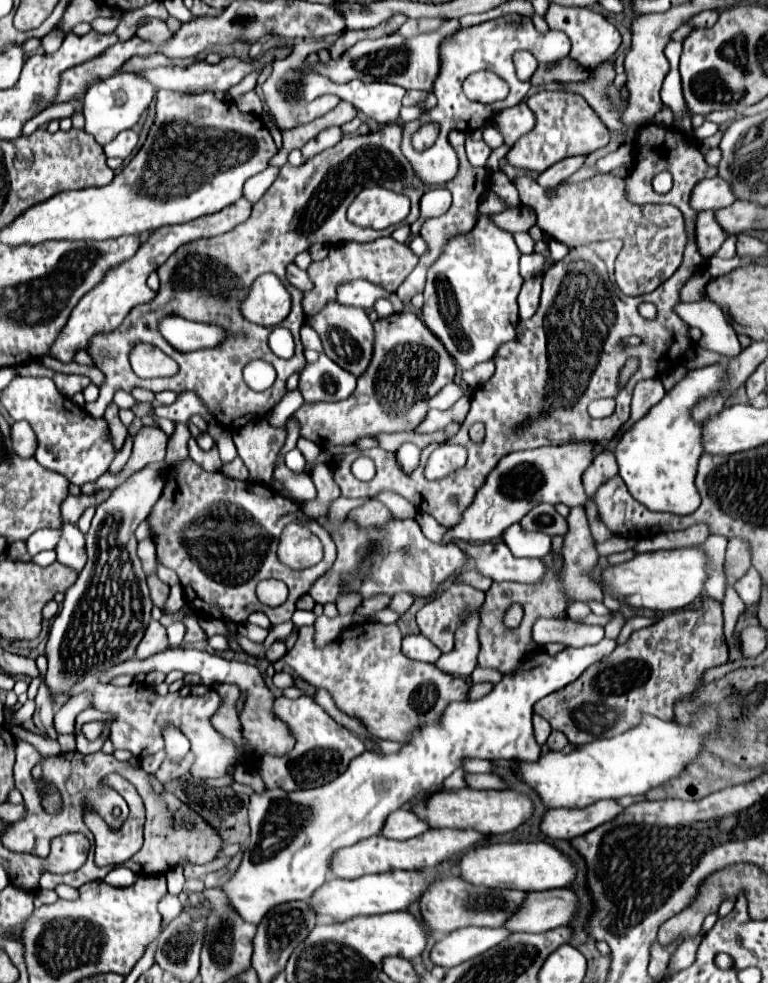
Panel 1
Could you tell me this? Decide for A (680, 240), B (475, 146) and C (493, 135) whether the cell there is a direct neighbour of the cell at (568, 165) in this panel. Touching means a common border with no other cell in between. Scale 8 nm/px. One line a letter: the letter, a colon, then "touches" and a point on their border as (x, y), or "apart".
A: touches (546, 185)
B: apart
C: apart

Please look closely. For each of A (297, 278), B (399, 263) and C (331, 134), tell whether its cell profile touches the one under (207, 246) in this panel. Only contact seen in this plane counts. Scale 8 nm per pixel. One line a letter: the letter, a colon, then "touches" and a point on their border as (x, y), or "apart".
A: touches (288, 279)
B: touches (359, 242)
C: touches (326, 149)

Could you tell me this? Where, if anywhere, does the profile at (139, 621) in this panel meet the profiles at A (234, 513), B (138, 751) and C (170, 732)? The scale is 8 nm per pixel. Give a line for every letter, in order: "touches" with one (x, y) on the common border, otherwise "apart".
A: touches (160, 495)
B: touches (84, 677)
C: apart

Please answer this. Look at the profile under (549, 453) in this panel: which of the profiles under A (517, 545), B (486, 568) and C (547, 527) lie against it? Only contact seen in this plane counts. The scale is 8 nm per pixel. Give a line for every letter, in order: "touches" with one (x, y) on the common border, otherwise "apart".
A: touches (509, 528)
B: touches (483, 541)
C: touches (534, 507)

